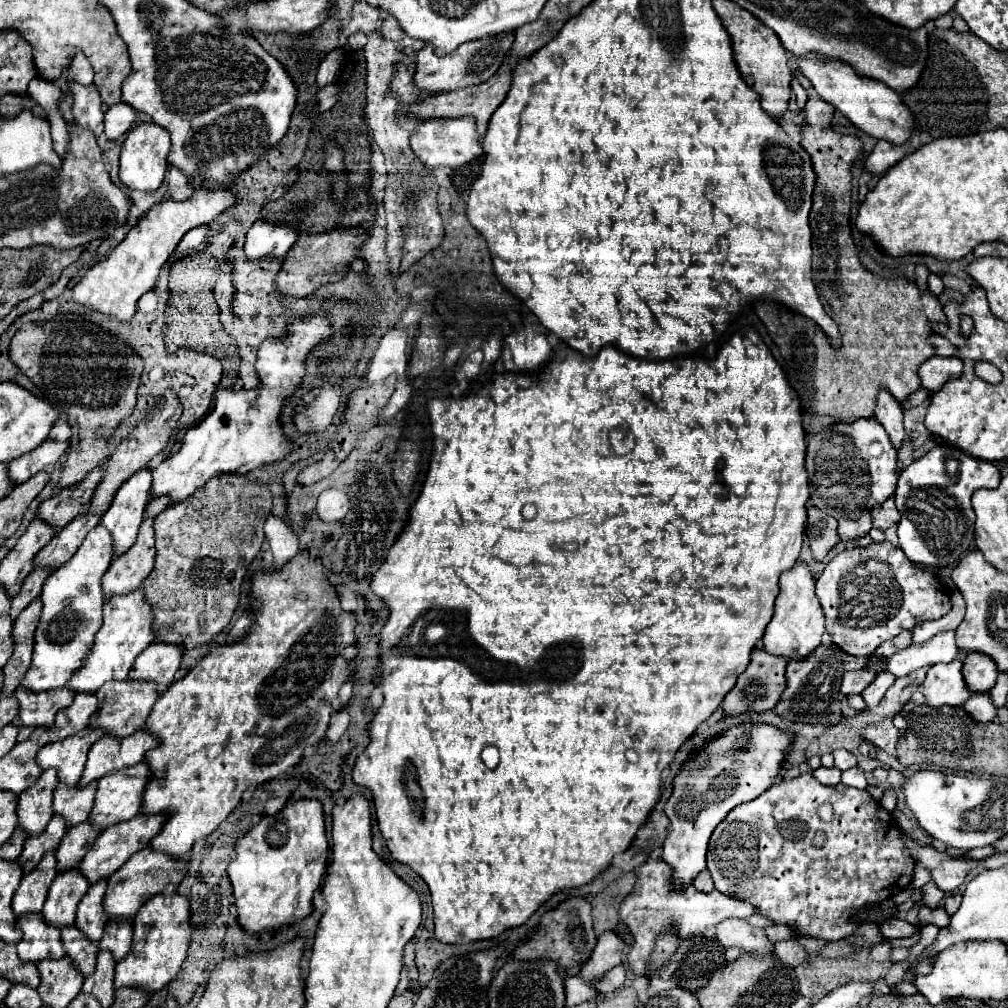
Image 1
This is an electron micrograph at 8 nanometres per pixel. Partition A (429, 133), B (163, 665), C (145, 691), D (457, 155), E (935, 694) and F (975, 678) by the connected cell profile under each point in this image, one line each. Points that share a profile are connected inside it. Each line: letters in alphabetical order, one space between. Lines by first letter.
A D
B
C
E
F

